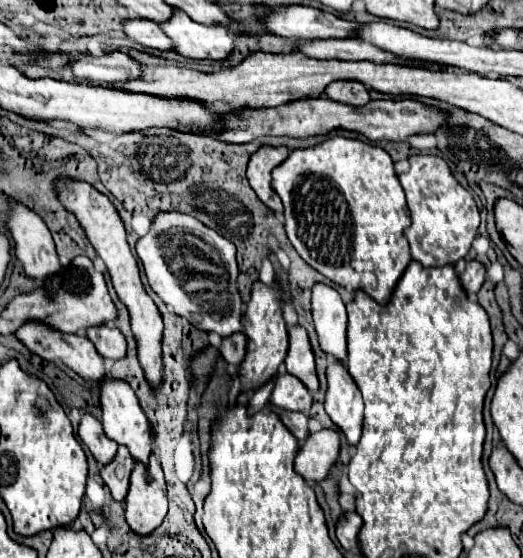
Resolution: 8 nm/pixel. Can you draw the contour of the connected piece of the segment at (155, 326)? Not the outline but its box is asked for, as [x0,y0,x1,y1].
[56,179,162,385]

